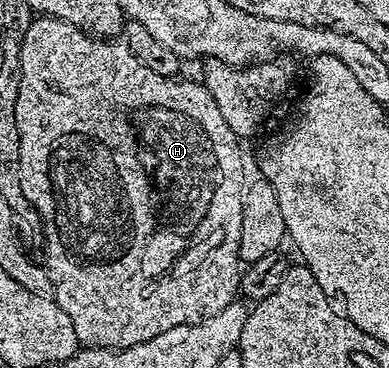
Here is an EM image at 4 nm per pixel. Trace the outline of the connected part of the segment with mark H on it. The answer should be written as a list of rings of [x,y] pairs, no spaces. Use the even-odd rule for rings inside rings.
[[[35,16],[34,22],[28,27],[24,35],[22,44],[22,54],[20,55],[20,95],[16,99],[16,127],[20,131],[20,191],[24,191],[24,199],[33,207],[37,220],[42,220],[42,233],[46,236],[46,261],[44,268],[50,277],[50,282],[54,288],[52,294],[54,302],[72,319],[72,327],[76,331],[76,339],[79,346],[91,349],[128,349],[133,345],[144,343],[148,339],[156,339],[156,335],[164,335],[164,331],[172,331],[172,327],[181,325],[198,325],[202,321],[208,320],[212,315],[220,315],[228,303],[232,303],[240,293],[240,223],[242,222],[242,212],[244,203],[242,194],[248,188],[246,173],[242,170],[242,149],[240,138],[228,127],[228,119],[220,113],[220,107],[216,99],[206,90],[205,84],[194,81],[173,81],[170,77],[165,77],[162,73],[157,73],[150,65],[145,65],[132,50],[118,39],[103,39],[93,37],[91,33],[86,33],[80,27],[72,27],[72,23],[64,23],[55,17]]]

